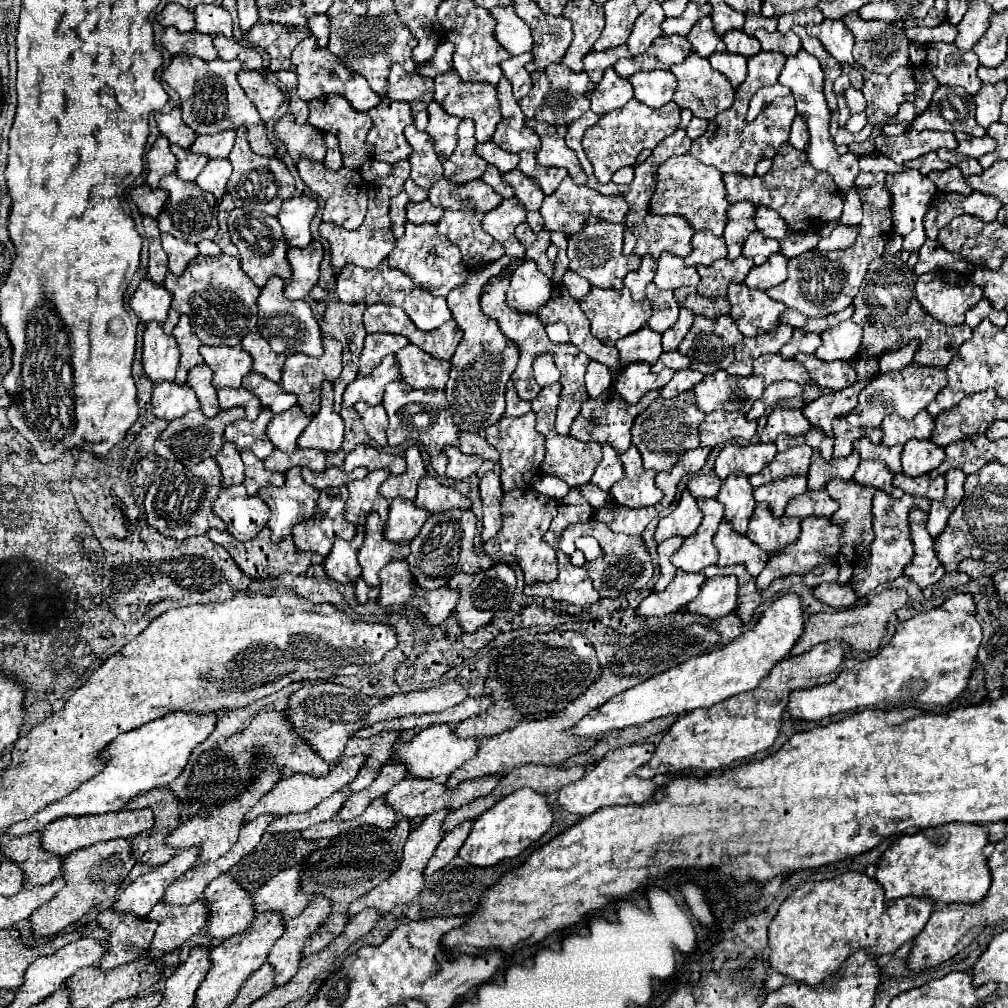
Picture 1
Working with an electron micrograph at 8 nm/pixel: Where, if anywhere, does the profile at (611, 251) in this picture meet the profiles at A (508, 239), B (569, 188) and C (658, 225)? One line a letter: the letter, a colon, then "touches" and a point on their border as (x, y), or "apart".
A: apart
B: touches (597, 219)
C: touches (622, 247)

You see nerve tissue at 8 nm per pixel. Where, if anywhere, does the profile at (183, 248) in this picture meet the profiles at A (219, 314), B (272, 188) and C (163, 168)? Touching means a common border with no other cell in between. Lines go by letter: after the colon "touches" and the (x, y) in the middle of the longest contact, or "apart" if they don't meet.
A: touches (184, 269)
B: apart
C: apart

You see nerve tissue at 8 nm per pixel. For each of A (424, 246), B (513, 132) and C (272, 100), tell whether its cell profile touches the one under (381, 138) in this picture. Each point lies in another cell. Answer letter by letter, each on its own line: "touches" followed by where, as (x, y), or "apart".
A: apart
B: apart
C: apart

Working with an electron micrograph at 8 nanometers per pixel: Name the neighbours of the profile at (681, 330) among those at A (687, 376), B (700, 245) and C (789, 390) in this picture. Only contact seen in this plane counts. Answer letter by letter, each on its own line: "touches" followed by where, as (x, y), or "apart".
A: apart
B: apart
C: apart

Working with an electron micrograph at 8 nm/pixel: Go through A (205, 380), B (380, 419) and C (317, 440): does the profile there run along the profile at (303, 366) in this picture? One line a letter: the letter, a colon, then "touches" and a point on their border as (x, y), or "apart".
A: apart
B: apart
C: touches (320, 396)

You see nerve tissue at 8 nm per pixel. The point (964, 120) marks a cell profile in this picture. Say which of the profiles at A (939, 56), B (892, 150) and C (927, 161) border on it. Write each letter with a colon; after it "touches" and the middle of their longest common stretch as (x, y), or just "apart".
A: touches (959, 86)
B: touches (938, 130)
C: apart

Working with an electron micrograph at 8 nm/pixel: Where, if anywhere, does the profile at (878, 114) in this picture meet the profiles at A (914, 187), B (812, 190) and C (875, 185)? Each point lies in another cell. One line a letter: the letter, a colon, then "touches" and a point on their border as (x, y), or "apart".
A: apart
B: apart
C: apart

